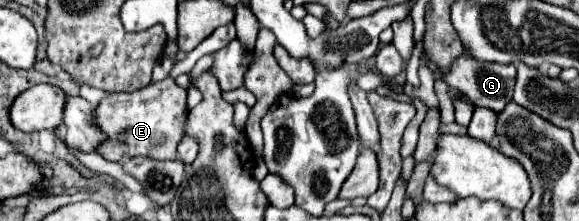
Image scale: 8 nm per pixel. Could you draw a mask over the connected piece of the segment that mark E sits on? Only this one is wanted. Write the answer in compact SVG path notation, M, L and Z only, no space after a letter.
M170 77L160 83L150 83L136 93L110 93L92 111L94 127L106 135L98 155L106 161L122 161L126 157L176 159L176 147L184 137L186 115L186 89L178 87Z

